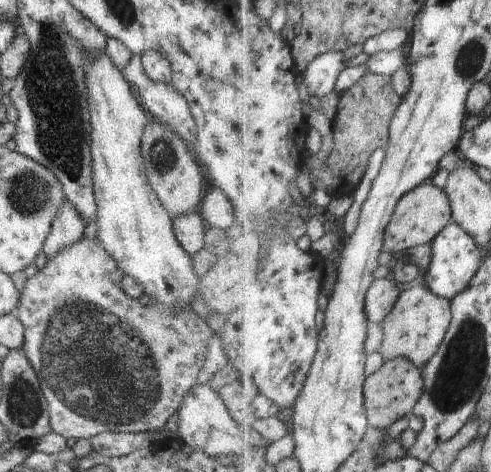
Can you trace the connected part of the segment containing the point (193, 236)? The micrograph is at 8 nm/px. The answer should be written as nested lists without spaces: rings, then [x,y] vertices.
[[[197,210],[176,215],[171,219],[173,233],[180,246],[189,254],[194,254],[205,245],[206,223]]]

